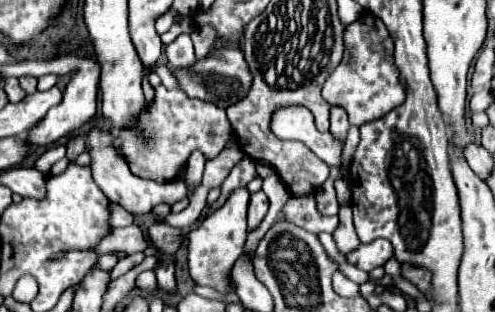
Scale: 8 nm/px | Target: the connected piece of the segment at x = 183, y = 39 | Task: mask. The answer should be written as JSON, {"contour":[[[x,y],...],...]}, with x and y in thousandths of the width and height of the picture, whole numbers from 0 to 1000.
{"contour":[[[366,109],[333,154],[337,192],[349,218],[386,218],[394,205],[390,135],[380,109]]]}

